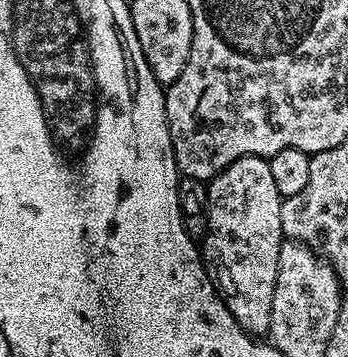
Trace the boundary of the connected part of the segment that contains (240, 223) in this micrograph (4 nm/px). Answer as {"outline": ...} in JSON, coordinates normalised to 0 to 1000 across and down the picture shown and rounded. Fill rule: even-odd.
{"outline":[[[698,440],[595,510],[595,524],[598,636],[580,669],[586,756],[690,913],[727,938],[767,936],[776,871],[787,860],[787,804],[799,793],[799,703],[822,672],[810,647],[810,555],[799,521],[787,515],[761,443]]]}

